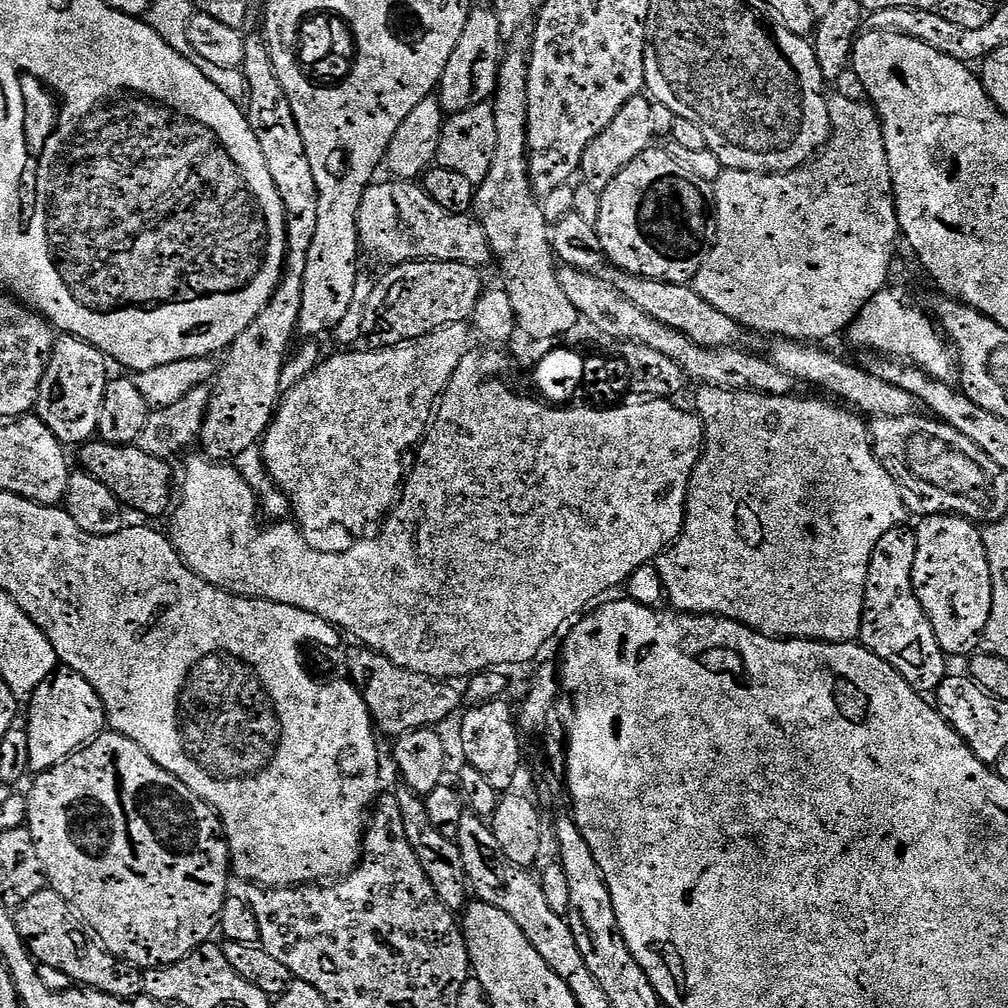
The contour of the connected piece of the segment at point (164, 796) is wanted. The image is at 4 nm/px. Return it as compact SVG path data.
M105 730L85 748L75 752L71 758L62 764L56 765L48 772L39 773L32 784L32 792L28 797L28 823L26 825L32 831L34 842L38 846L38 854L44 863L44 874L47 883L62 898L66 898L80 911L80 917L85 920L94 934L102 938L106 950L117 956L119 960L134 962L141 970L150 968L165 968L185 960L191 952L209 943L213 939L212 931L217 931L220 915L224 910L224 903L228 901L230 889L228 889L228 872L233 871L232 851L229 848L229 839L225 833L221 818L212 811L211 806L202 798L198 798L174 774L162 770L138 742L126 738L121 732Z

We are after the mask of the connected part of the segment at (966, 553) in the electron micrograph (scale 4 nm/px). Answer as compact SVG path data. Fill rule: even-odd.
M951 514L926 516L919 523L916 549L911 553L916 597L934 626L941 650L949 657L971 657L981 647L992 609L992 575L981 529Z

